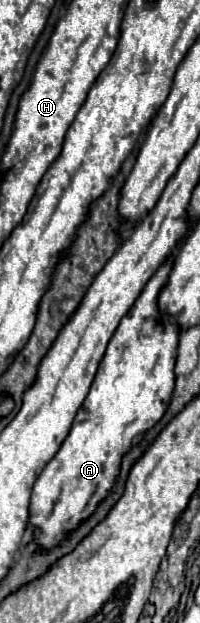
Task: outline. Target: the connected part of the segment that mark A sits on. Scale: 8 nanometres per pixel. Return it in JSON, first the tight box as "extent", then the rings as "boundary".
{"extent":[29,258,179,550],"boundary":[[[167,258],[119,322],[107,344],[91,390],[73,420],[69,436],[33,486],[29,522],[35,528],[33,540],[43,550],[59,544],[67,532],[75,530],[95,512],[97,504],[115,484],[121,458],[131,448],[131,440],[155,426],[169,406],[175,386],[173,366],[177,356],[179,326],[163,322],[157,298],[167,284],[171,266],[173,262]]]}

